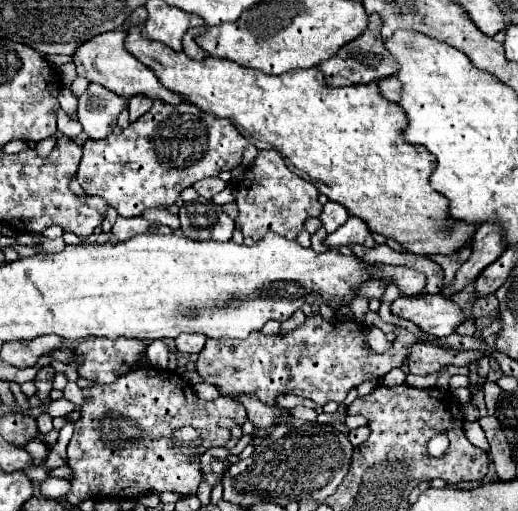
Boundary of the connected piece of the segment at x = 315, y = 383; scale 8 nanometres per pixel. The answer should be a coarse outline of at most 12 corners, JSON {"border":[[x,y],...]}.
{"border":[[319,314],[287,334],[207,340],[197,372],[223,396],[343,404],[403,366],[355,322]]}

